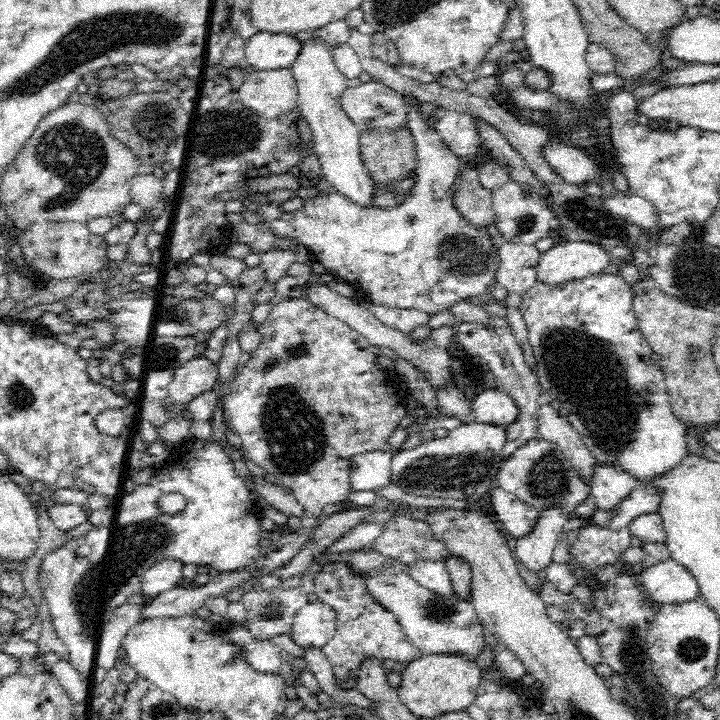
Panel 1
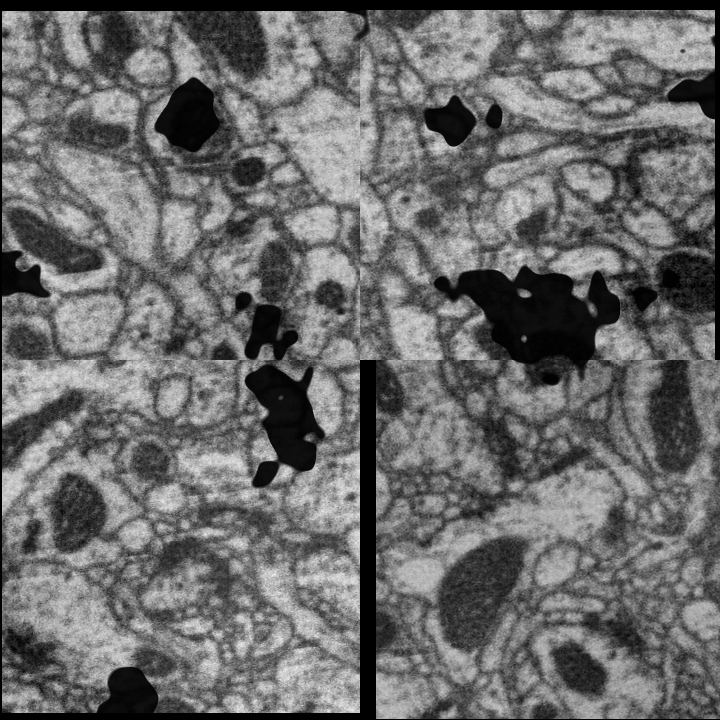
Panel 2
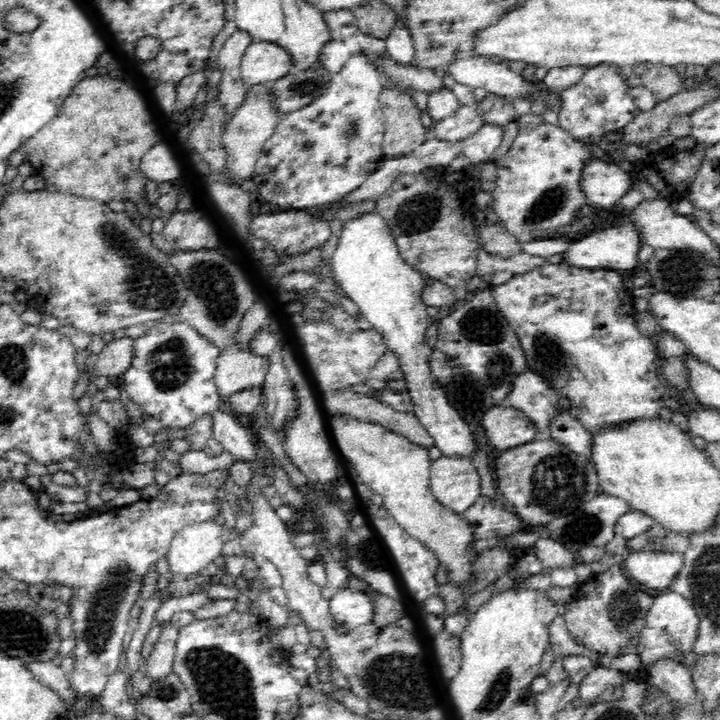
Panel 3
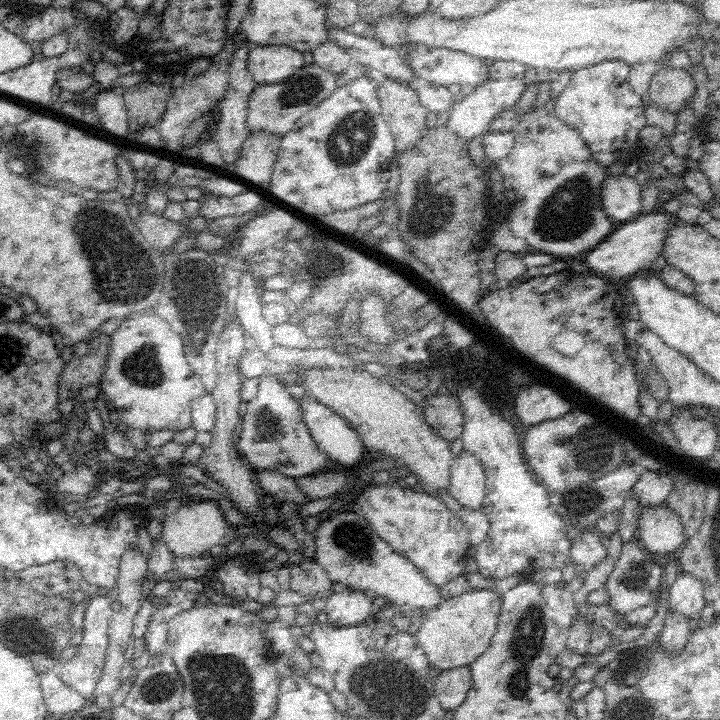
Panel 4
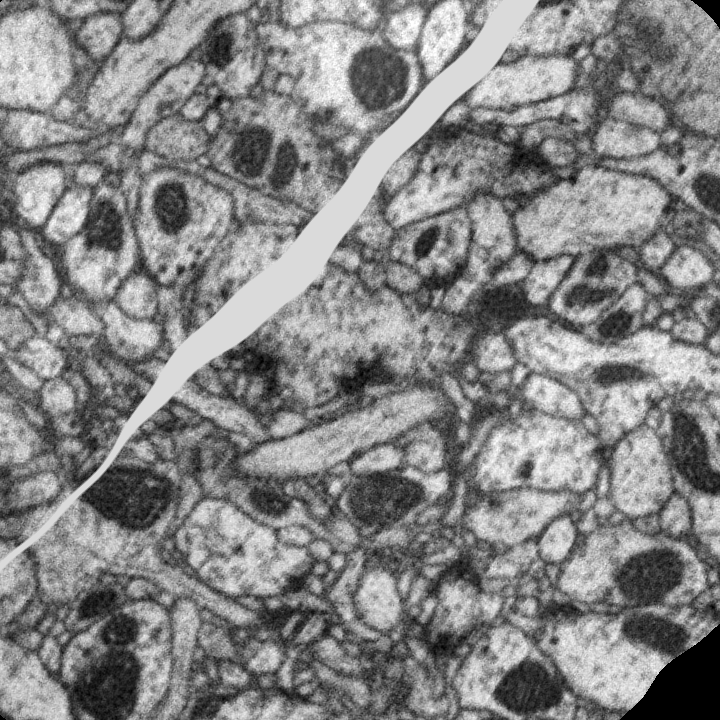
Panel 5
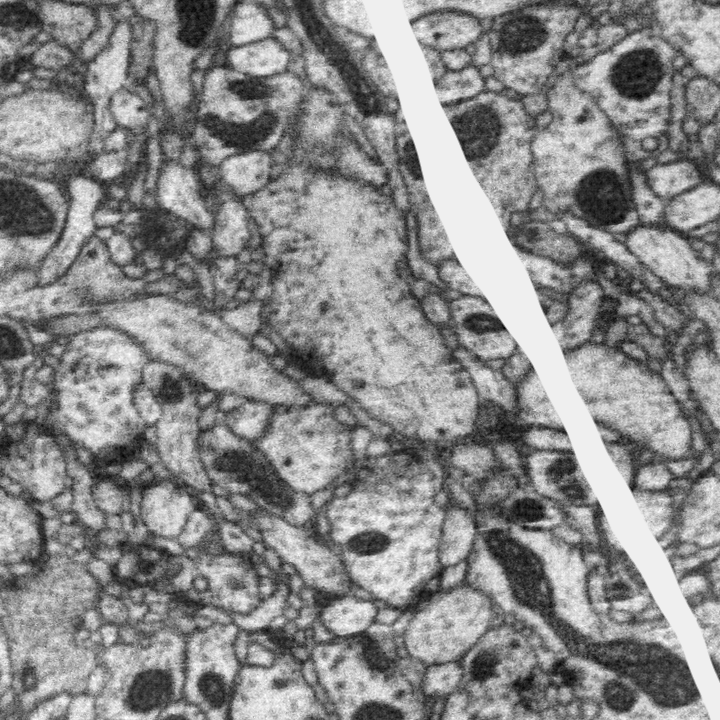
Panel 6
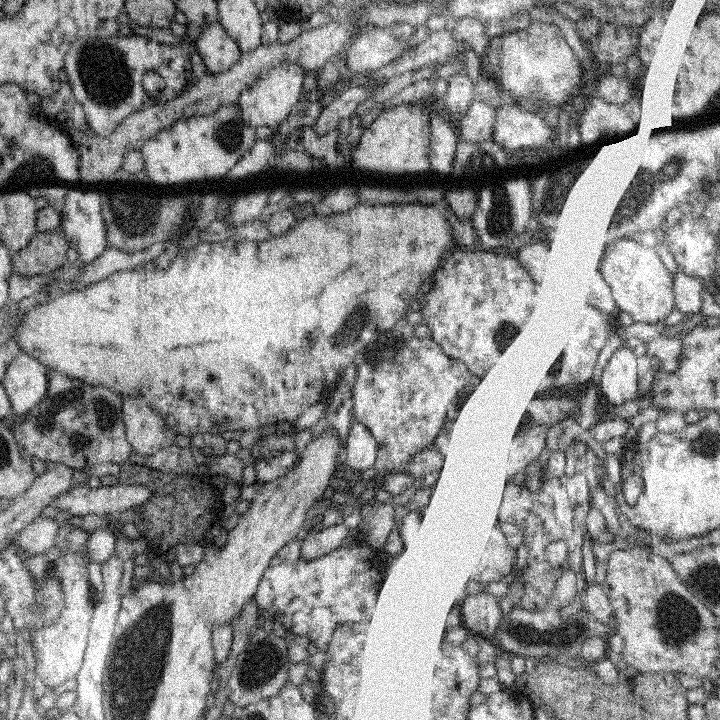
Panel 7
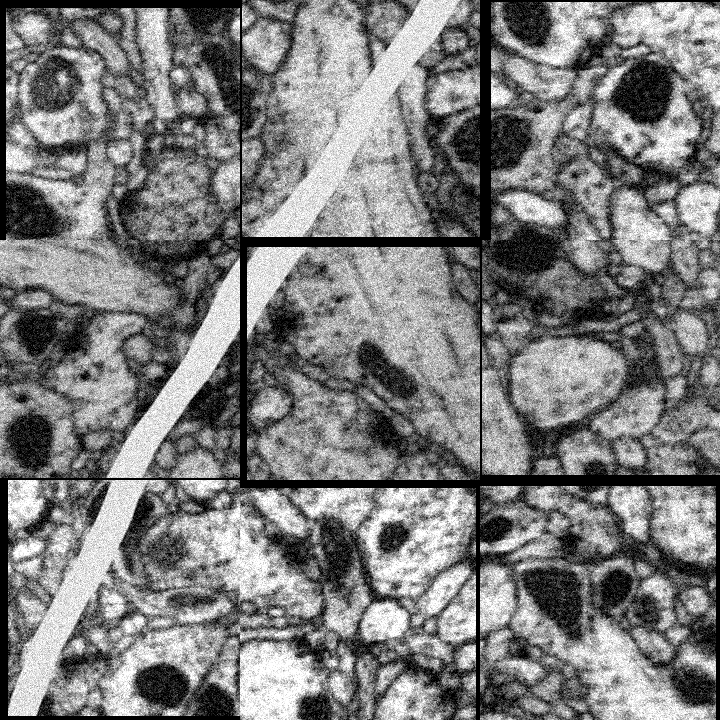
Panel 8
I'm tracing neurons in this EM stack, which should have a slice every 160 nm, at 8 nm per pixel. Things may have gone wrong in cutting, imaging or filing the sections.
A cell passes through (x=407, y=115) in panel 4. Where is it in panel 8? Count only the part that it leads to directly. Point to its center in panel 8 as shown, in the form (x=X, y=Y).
(x=389, y=20)

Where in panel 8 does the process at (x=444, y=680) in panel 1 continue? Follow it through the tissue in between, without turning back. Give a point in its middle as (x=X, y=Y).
(x=486, y=600)

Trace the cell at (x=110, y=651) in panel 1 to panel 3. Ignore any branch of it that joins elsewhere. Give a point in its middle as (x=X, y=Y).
(x=115, y=698)

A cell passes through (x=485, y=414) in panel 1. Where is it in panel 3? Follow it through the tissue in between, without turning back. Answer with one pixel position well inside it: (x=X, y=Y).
(x=509, y=428)

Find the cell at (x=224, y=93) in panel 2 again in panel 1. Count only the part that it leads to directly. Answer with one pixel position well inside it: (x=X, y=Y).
(x=610, y=484)

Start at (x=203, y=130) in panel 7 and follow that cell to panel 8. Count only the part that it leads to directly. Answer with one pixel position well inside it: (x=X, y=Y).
(x=584, y=182)

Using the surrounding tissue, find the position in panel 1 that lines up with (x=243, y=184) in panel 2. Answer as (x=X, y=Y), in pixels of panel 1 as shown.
(x=599, y=533)

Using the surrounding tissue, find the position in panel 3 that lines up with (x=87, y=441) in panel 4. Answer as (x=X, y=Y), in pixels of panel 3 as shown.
(x=94, y=442)

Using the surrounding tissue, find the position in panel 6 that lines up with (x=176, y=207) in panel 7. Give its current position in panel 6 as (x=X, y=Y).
(x=480, y=172)

